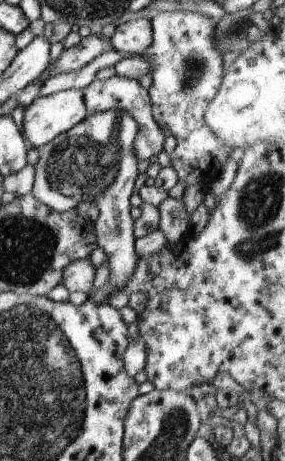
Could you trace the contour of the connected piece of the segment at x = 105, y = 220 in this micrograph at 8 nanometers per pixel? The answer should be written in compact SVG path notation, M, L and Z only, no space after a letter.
M108 110L86 116L71 130L55 136L51 142L38 148L34 166L31 196L57 212L75 209L76 203L88 200L99 210L94 225L96 246L103 250L109 266L109 280L103 288L95 290L87 300L97 307L109 302L115 290L125 290L129 278L135 272L133 249L133 218L129 209L135 201L134 180L137 173L137 158L133 154L133 140L137 124L128 114Z

